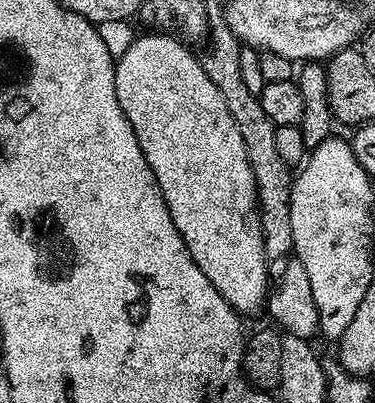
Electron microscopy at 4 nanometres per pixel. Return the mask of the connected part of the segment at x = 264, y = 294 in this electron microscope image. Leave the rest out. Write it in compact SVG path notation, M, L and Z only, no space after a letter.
M167 33L143 34L140 34L133 40L129 45L129 49L125 49L123 55L118 56L115 65L117 101L121 105L121 109L129 121L129 125L133 125L133 133L137 133L137 141L141 145L141 153L145 153L145 161L149 161L149 165L157 177L157 185L165 197L167 208L173 217L173 223L177 227L177 231L181 233L182 239L186 241L186 248L189 249L190 256L193 257L194 263L201 269L203 274L208 277L209 281L213 283L213 287L229 301L231 307L239 314L246 315L246 313L253 313L257 310L261 311L266 304L271 285L267 273L269 260L264 247L264 233L262 231L259 206L257 204L256 180L249 163L245 143L243 143L239 128L234 123L234 117L230 115L229 109L226 107L226 99L221 95L221 90L219 90L217 85L209 79L209 74L207 74L203 68L202 62L197 58L197 55L195 57L194 53L187 48L190 46L188 46L186 42L180 41L174 34L172 34L173 36L163 35Z

